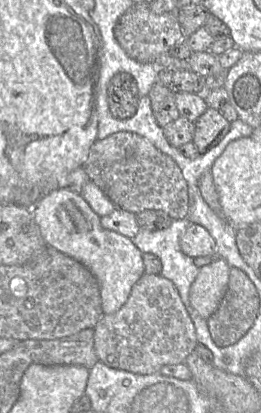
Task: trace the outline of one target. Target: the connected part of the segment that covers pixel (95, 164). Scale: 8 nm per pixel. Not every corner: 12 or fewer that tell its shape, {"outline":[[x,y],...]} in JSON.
{"outline":[[136,133],[97,139],[82,168],[117,208],[188,217],[188,183]]}

